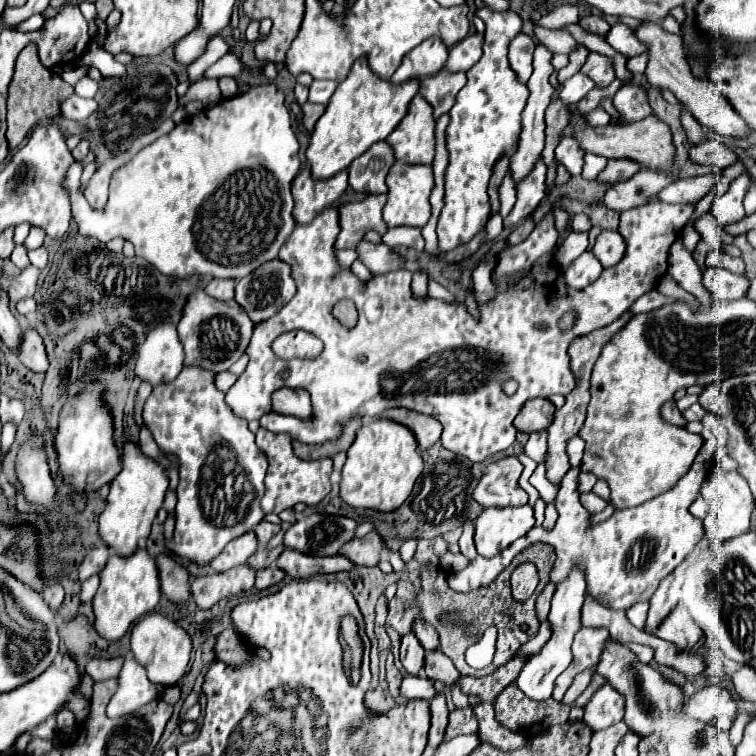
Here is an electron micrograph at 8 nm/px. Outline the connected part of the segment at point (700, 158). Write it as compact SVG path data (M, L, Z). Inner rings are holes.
M706 141L702 145L692 145L688 157L698 165L712 165L716 169L726 169L740 161L740 157L720 141Z

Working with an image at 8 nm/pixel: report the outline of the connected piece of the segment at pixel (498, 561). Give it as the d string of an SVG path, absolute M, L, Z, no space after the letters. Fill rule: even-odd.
M700 457L694 463L696 463L696 479L694 479L694 465L692 465L690 473L682 481L678 481L676 487L672 487L670 491L638 507L614 511L614 515L608 521L596 527L590 527L588 523L590 513L580 503L580 493L578 493L580 471L570 469L560 483L560 491L556 499L556 509L558 509L556 525L550 531L544 527L532 527L528 535L516 539L516 543L506 547L500 555L492 559L478 557L466 569L458 573L450 573L448 575L450 589L472 591L472 589L486 587L512 563L512 559L522 549L526 549L532 543L544 541L556 549L556 563L550 572L551 582L559 583L567 577L571 568L578 567L586 575L588 593L594 595L602 605L608 605L610 609L628 609L634 603L648 601L652 593L658 589L660 581L666 575L670 575L688 557L688 553L696 547L696 543L702 541L704 537L702 521L692 517L688 507L700 495L700 485L708 473L708 465Z

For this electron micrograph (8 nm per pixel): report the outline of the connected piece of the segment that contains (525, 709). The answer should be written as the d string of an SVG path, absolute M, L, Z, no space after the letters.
M508 685L496 699L496 719L510 731L526 733L526 737L566 723L570 709L572 705L562 705L554 699L532 701L516 685Z

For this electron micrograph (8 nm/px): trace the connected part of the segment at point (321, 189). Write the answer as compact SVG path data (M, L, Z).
M304 167L296 181L292 183L292 195L294 195L294 219L298 225L308 225L316 215L320 215L324 209L328 209L332 203L336 203L344 191L348 189L348 173L340 171L338 175L316 181L310 175L310 169Z

